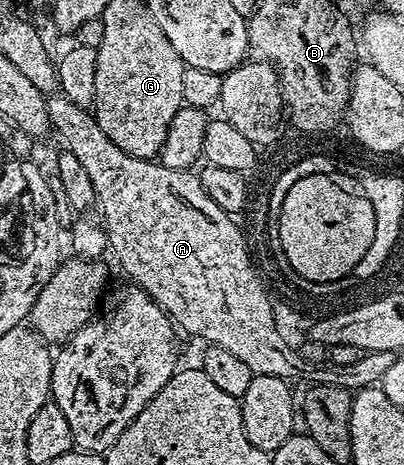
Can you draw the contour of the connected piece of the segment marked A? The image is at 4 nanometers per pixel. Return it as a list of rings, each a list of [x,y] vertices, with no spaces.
[[[62,94],[47,96],[47,113],[54,135],[63,139],[62,147],[81,161],[82,168],[93,182],[97,212],[100,212],[98,215],[107,232],[110,251],[115,251],[124,274],[131,279],[128,281],[152,296],[157,306],[161,306],[182,331],[184,328],[189,335],[200,336],[204,345],[229,350],[229,354],[241,358],[241,362],[249,366],[252,376],[272,376],[295,382],[298,376],[305,375],[309,364],[276,329],[267,300],[247,265],[246,252],[243,252],[242,240],[238,236],[240,225],[231,221],[234,220],[232,213],[221,210],[221,206],[205,194],[205,186],[201,186],[198,175],[191,170],[173,170],[162,162],[125,154],[125,150],[101,130],[88,109],[73,106],[73,102]]]

